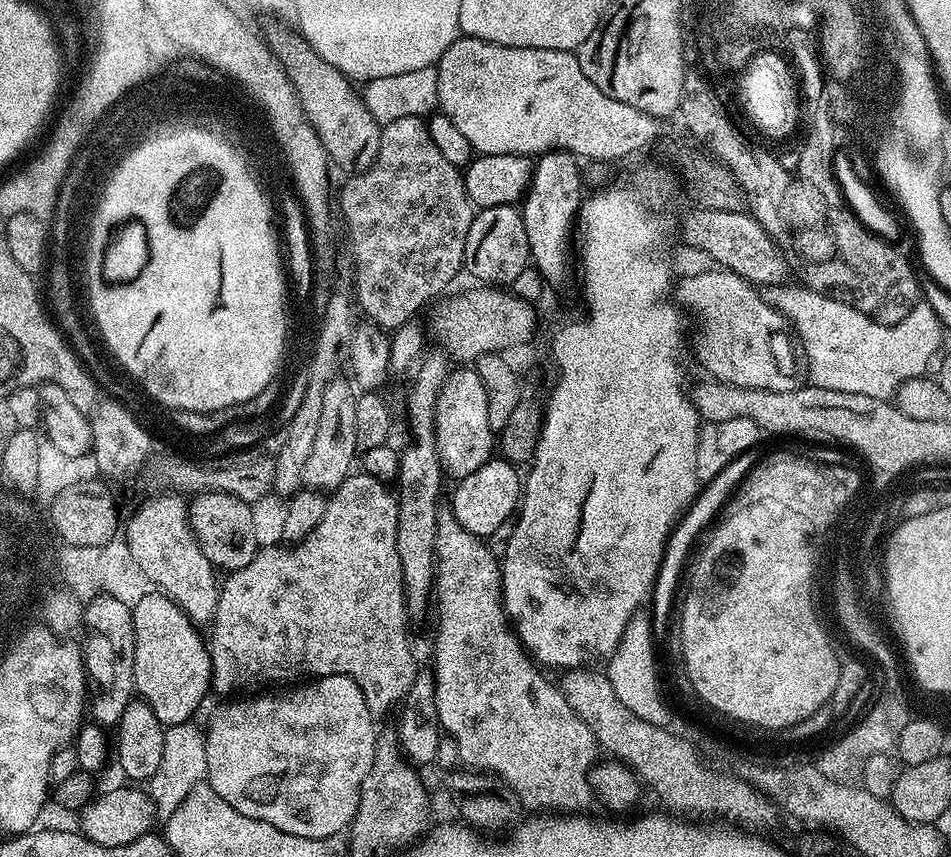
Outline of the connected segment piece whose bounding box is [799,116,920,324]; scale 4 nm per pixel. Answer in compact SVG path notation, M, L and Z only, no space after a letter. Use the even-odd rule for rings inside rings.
M812 116L810 131L812 132L812 156L808 156L808 160L804 160L804 164L799 168L804 171L807 181L810 182L811 189L814 190L814 194L826 210L828 224L832 226L832 232L836 232L838 254L836 260L830 260L830 262L818 266L816 273L807 273L807 283L824 296L834 298L846 306L854 306L854 310L874 318L874 322L882 322L883 324L902 322L902 318L906 318L906 314L910 314L910 310L917 304L920 296L920 284L916 281L917 269L912 268L911 262L895 248L897 247L895 243L876 236L859 221L859 218L853 212L844 212L844 207L840 208L840 199L844 196L840 192L839 183L832 172L832 157L838 148L838 144L835 144L830 138L832 126L825 123L822 117Z

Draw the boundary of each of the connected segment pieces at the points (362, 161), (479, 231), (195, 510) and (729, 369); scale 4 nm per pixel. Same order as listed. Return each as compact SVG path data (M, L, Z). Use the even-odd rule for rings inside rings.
M293 34L285 42L284 49L279 49L278 56L288 73L288 77L292 79L292 85L296 88L296 93L300 95L300 104L304 107L304 113L308 116L308 121L312 123L322 146L328 151L329 161L335 167L337 164L338 167L345 168L345 173L348 174L365 172L376 160L382 125L371 116L357 85L329 62L321 60L320 56L308 47L299 35Z
M503 204L479 209L473 215L464 251L464 268L476 279L473 281L484 286L510 286L529 264L526 226L519 207Z
M198 492L191 497L192 528L213 568L225 573L237 572L242 570L242 566L250 566L256 557L256 516L252 508L249 501L221 492Z
M715 271L696 272L681 280L679 277L674 284L676 303L700 319L696 356L701 366L708 371L707 375L721 384L754 390L781 392L801 387L802 364L798 359L798 344L788 319L761 293L760 296L756 293L759 292L757 285L734 272Z

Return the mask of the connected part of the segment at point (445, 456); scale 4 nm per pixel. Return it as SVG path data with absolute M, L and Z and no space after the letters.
M456 366L449 371L436 403L436 445L445 477L452 479L453 476L453 481L456 482L474 474L478 466L493 459L494 434L490 430L490 414L486 410L486 386L482 386L482 378L478 378L475 367Z

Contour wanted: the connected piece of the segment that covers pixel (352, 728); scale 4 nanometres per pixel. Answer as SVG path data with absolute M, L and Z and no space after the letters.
M321 676L313 679L311 682L301 683L299 686L292 686L289 692L284 692L281 696L260 696L257 700L240 700L244 698L236 698L231 702L224 702L224 705L217 710L212 716L212 721L209 722L208 728L204 732L204 745L206 746L206 782L214 790L214 794L218 794L218 798L222 798L222 802L226 802L230 806L234 806L234 810L238 810L238 814L242 814L246 818L258 818L262 822L270 822L270 826L278 826L278 830L282 830L286 834L298 834L298 838L310 838L311 840L327 840L329 838L336 838L347 829L348 825L352 823L354 814L358 810L358 802L360 801L360 791L362 790L362 782L366 778L366 774L370 774L370 766L374 762L374 754L376 753L376 745L378 743L378 728L375 728L374 717L366 698L362 694L362 690L358 686L358 682L354 682L354 678L349 676Z

